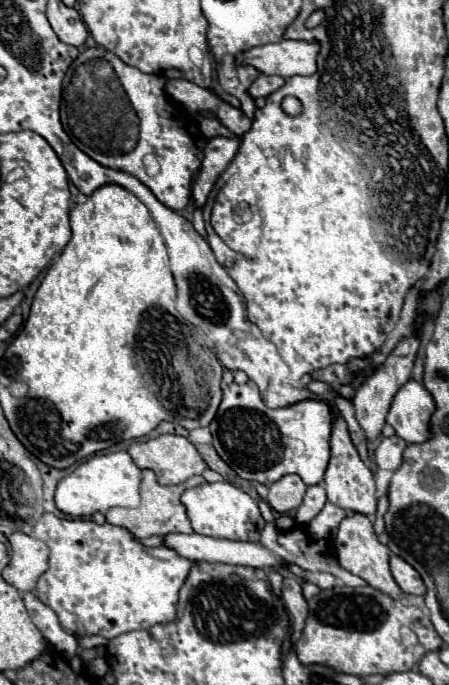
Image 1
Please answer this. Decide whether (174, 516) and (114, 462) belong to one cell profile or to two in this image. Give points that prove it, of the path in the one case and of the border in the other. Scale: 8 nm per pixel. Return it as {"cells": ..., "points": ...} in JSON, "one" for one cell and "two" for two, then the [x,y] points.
{"cells":"two","points":[[105,514],[106,511],[109,511],[114,507],[139,507],[139,504],[141,503],[139,488],[143,477],[143,470]]}

